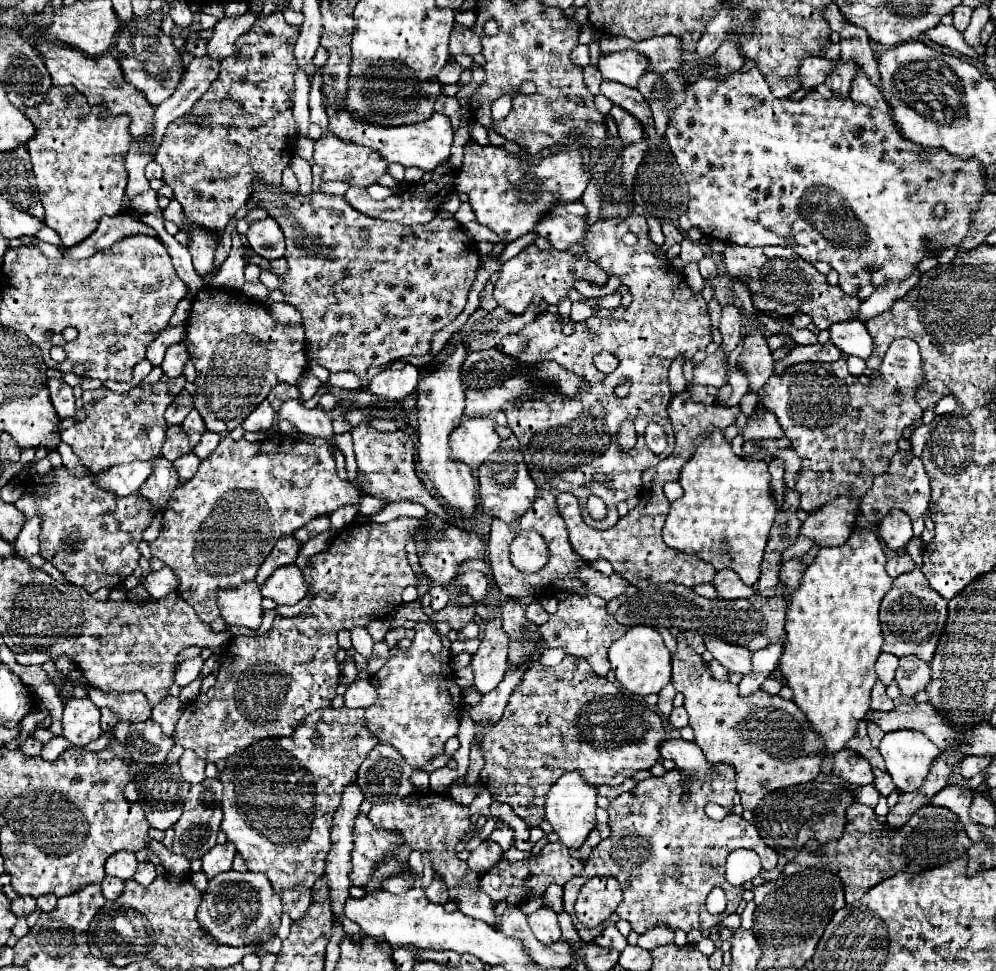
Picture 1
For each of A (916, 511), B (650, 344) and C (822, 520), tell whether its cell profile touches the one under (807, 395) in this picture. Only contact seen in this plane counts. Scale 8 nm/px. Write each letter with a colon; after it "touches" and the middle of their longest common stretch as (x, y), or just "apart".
A: touches (881, 474)
B: apart
C: touches (831, 501)

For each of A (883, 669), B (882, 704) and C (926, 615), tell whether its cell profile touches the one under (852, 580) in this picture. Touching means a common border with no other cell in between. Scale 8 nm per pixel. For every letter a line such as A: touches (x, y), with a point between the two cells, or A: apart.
A: touches (874, 665)
B: touches (870, 694)
C: touches (878, 615)

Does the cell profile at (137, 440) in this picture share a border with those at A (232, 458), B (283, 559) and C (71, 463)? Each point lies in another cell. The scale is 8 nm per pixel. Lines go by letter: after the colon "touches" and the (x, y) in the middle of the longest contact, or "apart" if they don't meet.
A: apart
B: apart
C: touches (76, 455)

